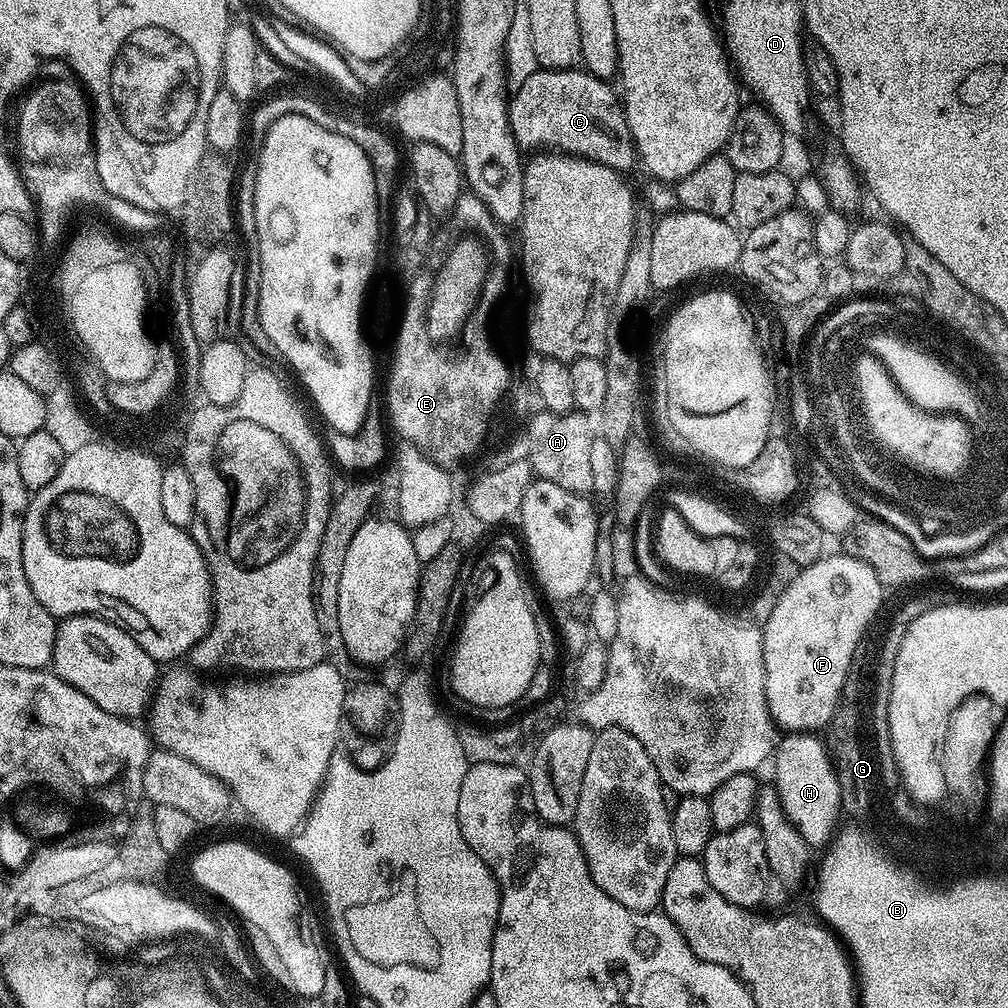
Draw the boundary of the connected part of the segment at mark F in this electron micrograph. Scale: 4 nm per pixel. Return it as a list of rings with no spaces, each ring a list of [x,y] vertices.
[[[825,555],[797,571],[763,628],[764,693],[772,719],[781,729],[815,733],[814,725],[828,718],[852,645],[878,600],[879,589],[872,572],[854,560],[831,560]]]

